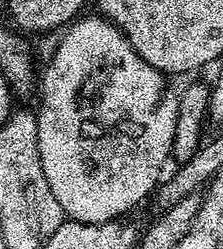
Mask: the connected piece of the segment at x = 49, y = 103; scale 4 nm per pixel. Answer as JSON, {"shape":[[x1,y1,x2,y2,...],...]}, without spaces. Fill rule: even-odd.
{"shape":[[102,16,87,17,76,20,64,32,63,38,59,41,59,46,55,49,55,54,51,57,51,62,47,65,47,70,43,73,43,102,37,108,37,120,39,130,37,139,39,140,39,154,41,155,41,167,45,167,45,179,49,179,49,187,53,187,53,195,57,195,57,203,61,203,64,214,72,221,85,221,89,225,101,225,105,221,114,221,122,218,122,213,127,213,138,201,143,201,147,196,152,196,153,190,160,184,161,176,159,172,163,169,163,164,171,157,171,144,173,143,173,131,177,127,178,100,172,98,163,90,164,74,158,69,154,69,141,55,137,55,126,37,123,30,110,20]]}

